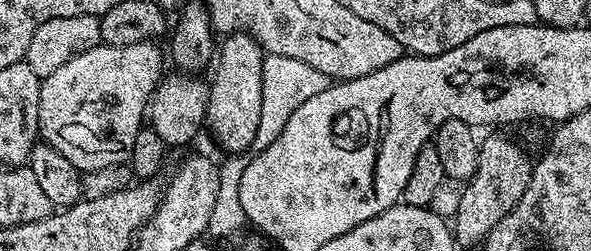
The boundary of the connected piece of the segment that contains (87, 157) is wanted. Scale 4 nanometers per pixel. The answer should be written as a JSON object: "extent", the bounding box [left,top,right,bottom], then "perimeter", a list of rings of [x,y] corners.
{"extent":[38,40,164,172],"perimeter":[[[154,40],[128,44],[127,47],[100,44],[96,48],[88,48],[88,52],[72,56],[68,64],[60,64],[56,72],[41,79],[38,101],[38,133],[41,141],[56,148],[60,156],[68,156],[68,160],[72,160],[80,172],[125,163],[136,136],[144,129],[150,97],[164,77],[164,50],[157,44]]]}

